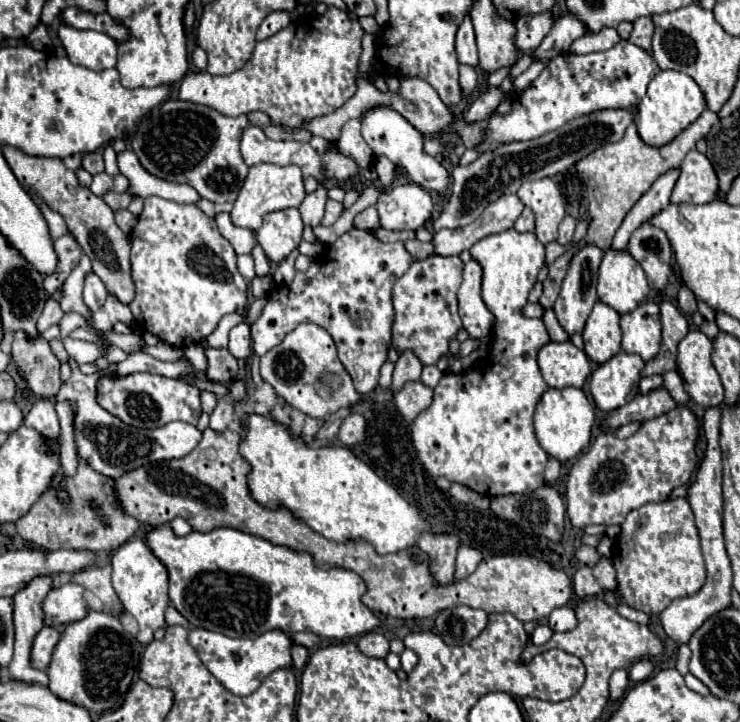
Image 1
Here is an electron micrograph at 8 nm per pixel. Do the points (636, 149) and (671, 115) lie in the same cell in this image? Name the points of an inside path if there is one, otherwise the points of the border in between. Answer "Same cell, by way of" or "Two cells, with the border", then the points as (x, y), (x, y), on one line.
Two cells, with the border (635, 123), (640, 138), (648, 146), (662, 148), (662, 146), (670, 144), (680, 132), (686, 130), (707, 109)

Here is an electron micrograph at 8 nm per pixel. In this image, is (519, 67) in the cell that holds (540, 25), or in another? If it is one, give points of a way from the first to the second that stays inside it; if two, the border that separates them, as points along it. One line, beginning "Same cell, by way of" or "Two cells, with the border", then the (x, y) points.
Two cells, with the border (520, 54), (532, 54)

